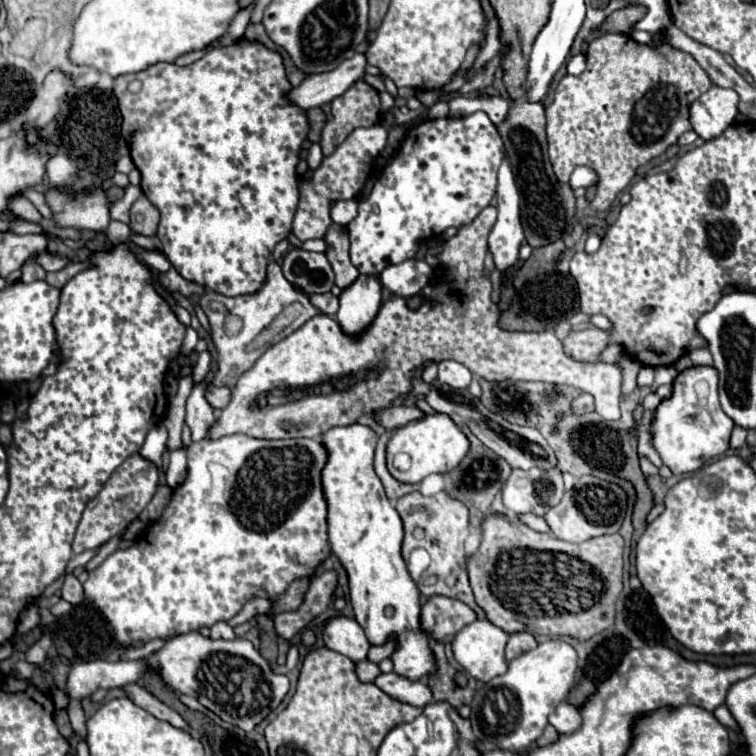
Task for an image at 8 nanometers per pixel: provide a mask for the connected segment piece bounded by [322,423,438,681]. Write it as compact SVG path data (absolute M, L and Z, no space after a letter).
M364 425L332 427L324 433L324 445L328 449L328 463L322 471L322 487L328 501L328 537L332 555L336 555L350 579L350 599L358 625L368 635L370 645L384 645L390 637L396 639L396 651L390 655L394 673L412 681L428 679L436 673L436 657L428 639L428 633L420 629L420 591L408 573L408 567L400 555L402 547L402 519L390 505L380 479L374 473L372 459L378 435Z

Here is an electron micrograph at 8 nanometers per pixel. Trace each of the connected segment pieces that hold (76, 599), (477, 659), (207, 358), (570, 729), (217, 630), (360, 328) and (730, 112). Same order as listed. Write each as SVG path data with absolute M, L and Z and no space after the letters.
M66 573L64 577L64 583L62 583L62 599L72 603L72 605L78 605L84 601L84 591L82 591L82 583L72 575L72 573Z
M472 621L462 627L452 639L454 659L480 681L494 679L508 671L504 659L504 647L508 643L508 633L490 621Z
M204 351L200 353L198 361L196 361L196 367L194 367L194 373L192 373L192 381L194 385L202 383L210 371L210 361L212 361L212 351Z
M562 701L556 711L550 715L550 725L558 729L558 733L574 733L582 725L582 715L580 715L580 705L572 705Z
M216 623L210 627L210 637L212 639L234 639L234 631L228 623Z
M360 275L348 289L342 291L336 321L346 335L358 337L370 327L380 309L380 293L382 287L372 275Z
M712 85L690 107L690 123L700 139L712 141L732 125L738 115L738 93Z

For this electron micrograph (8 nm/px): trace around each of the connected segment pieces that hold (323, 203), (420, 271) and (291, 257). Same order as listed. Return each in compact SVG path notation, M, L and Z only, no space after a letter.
M374 125L374 127L356 127L336 149L332 155L324 157L320 167L312 173L310 179L302 179L300 181L300 203L298 203L298 211L292 223L292 233L300 239L314 239L314 237L324 237L328 227L332 225L330 219L330 203L338 201L338 199L352 199L356 197L364 183L366 177L372 169L372 161L376 159L376 155L384 149L388 139L388 131L382 125Z
M408 259L398 265L390 265L382 271L380 281L386 291L394 297L410 297L424 289L434 277L434 271L428 263L418 259Z
M300 247L292 249L282 261L284 277L304 295L328 293L334 285L334 271L324 253L310 253Z

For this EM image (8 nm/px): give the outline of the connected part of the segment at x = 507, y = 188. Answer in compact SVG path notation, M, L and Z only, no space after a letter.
M504 157L498 169L498 189L496 189L496 223L490 231L488 247L494 255L498 271L506 271L518 261L518 249L524 241L524 231L520 225L520 193L514 183L514 173L510 159Z

